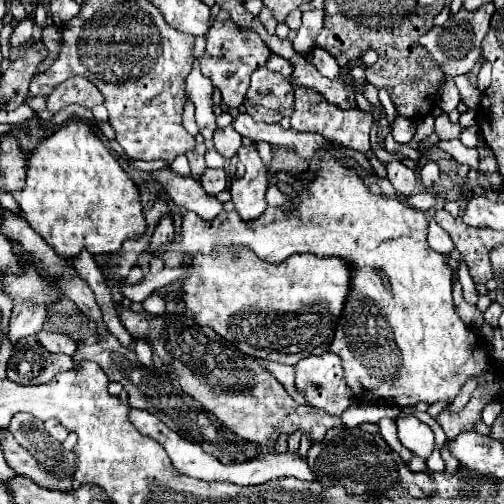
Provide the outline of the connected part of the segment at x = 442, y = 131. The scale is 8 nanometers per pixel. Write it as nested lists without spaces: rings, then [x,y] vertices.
[[[444,112],[444,114],[440,114],[440,116],[436,118],[436,122],[434,122],[434,132],[438,134],[440,140],[452,140],[452,138],[458,138],[458,136],[460,136],[462,128],[456,126],[456,124],[452,124],[452,122],[448,120],[448,114]]]

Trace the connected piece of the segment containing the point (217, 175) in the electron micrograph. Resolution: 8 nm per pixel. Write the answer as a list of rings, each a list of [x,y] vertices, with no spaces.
[[[206,168],[202,178],[200,178],[200,184],[204,186],[204,190],[212,196],[216,196],[218,192],[226,190],[226,172],[220,168],[220,170],[214,170],[214,168]]]

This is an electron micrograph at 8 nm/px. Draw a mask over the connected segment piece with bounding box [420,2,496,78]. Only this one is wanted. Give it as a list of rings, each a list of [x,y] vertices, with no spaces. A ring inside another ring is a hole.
[[[484,4],[482,8],[478,8],[478,12],[468,12],[468,10],[460,10],[456,16],[452,16],[448,20],[448,24],[440,26],[440,28],[432,28],[428,34],[424,34],[420,38],[422,46],[432,54],[432,58],[440,64],[442,72],[448,78],[466,74],[472,70],[472,66],[476,64],[478,56],[482,54],[482,40],[490,28],[490,18],[494,14],[494,4]]]

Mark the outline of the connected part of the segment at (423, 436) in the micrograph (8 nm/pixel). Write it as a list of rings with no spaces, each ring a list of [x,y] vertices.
[[[400,416],[396,424],[400,442],[416,456],[428,458],[434,452],[434,432],[430,430],[430,426],[422,424],[416,416]]]

